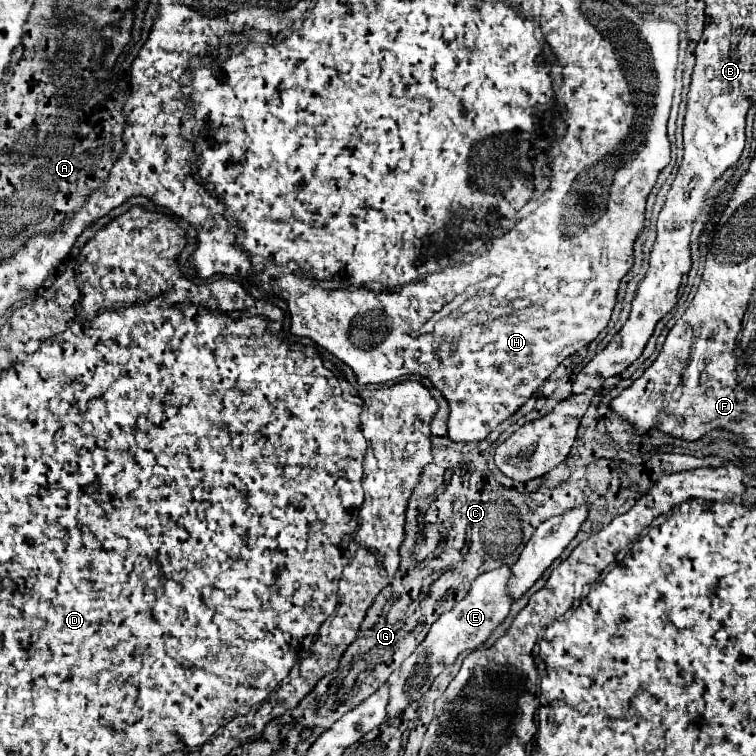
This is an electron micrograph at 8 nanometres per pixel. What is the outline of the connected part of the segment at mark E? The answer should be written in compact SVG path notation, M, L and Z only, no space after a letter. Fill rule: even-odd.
M502 565L494 571L482 573L480 577L474 579L468 595L462 601L458 601L458 605L454 605L450 611L442 613L442 617L438 617L436 623L432 623L426 639L404 661L404 665L400 665L388 677L388 681L392 683L390 701L388 701L390 717L400 715L412 701L420 699L430 689L432 681L448 665L452 665L462 651L474 651L476 647L480 647L490 637L490 633L506 619L512 605L512 599L508 597L510 573L512 573L512 565Z

